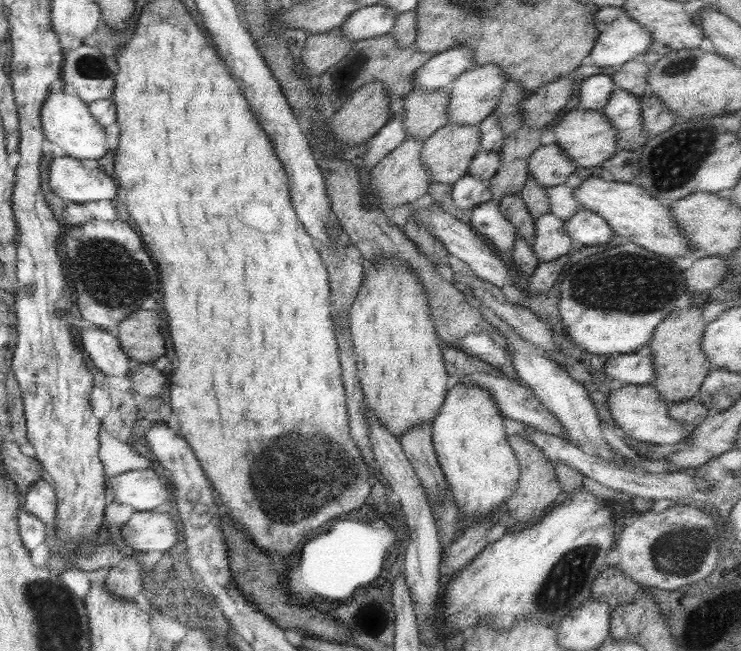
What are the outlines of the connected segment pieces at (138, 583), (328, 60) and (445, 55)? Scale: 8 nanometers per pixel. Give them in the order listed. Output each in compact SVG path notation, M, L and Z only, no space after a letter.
M134 553L109 568L104 579L104 586L110 594L118 599L132 600L142 591L142 570Z
M339 27L324 33L309 34L305 38L300 55L301 64L311 73L311 77L321 75L334 66L351 49L352 42L342 38Z
M467 46L455 47L450 50L445 50L443 53L435 54L424 62L414 73L414 86L415 89L421 91L433 91L441 89L448 93L451 90L452 83L455 78L458 78L463 72L466 72L472 66L472 52Z

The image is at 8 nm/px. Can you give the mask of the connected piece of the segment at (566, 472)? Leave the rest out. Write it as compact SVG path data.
M517 433L506 436L506 439L517 459L519 476L515 483L515 489L511 491L511 495L504 503L510 515L510 522L519 521L530 526L535 524L535 518L539 518L543 514L543 510L557 498L559 492L563 491L565 494L569 494L571 491L581 488L580 483L584 476L563 463L555 463L553 466L547 462L547 457L543 455L541 449L537 449L535 445Z

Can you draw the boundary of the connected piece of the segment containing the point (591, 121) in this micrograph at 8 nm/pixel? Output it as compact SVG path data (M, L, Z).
M578 108L569 111L559 120L559 123L551 127L551 132L555 137L555 145L563 150L575 166L597 170L601 162L617 151L615 150L615 127L600 111Z

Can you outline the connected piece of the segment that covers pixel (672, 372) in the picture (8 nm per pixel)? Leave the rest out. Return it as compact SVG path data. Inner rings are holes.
M689 306L686 309L670 311L659 325L655 326L647 344L653 361L653 377L655 377L652 386L655 387L659 399L663 399L667 406L697 395L701 381L710 371L709 363L703 356L700 345L706 326L701 309L701 306Z

